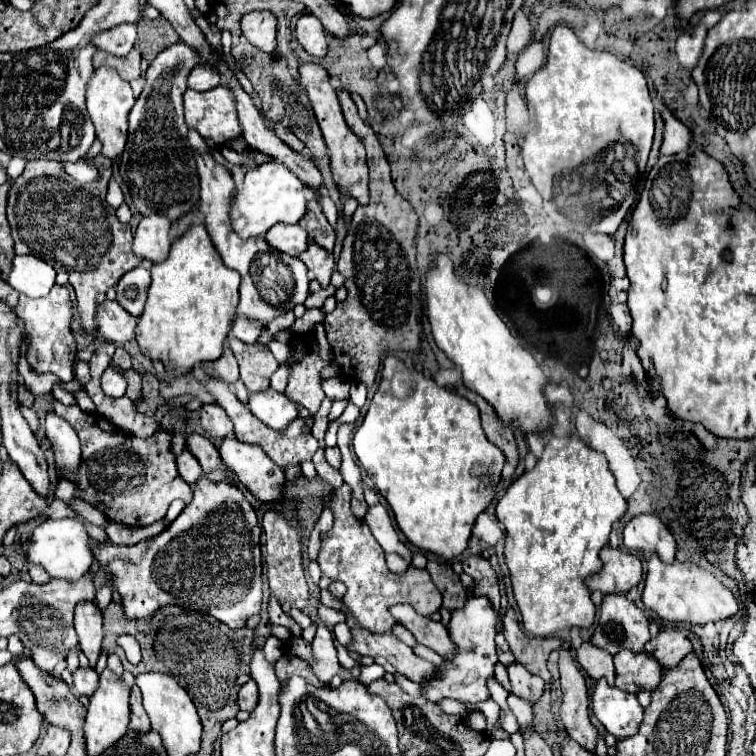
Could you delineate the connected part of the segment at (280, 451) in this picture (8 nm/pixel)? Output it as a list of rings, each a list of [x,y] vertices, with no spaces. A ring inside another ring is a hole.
[[[209,379],[209,381],[205,383],[205,387],[207,387],[207,391],[215,397],[217,405],[221,405],[221,407],[227,411],[227,415],[231,417],[231,421],[233,421],[233,425],[235,425],[235,437],[237,437],[239,441],[243,441],[243,443],[255,443],[255,445],[259,445],[277,465],[285,467],[287,463],[301,463],[301,461],[305,461],[305,459],[311,459],[311,457],[315,455],[315,451],[319,449],[317,439],[315,439],[313,435],[305,435],[305,433],[303,433],[303,425],[305,425],[305,423],[311,423],[311,419],[309,419],[309,421],[303,421],[303,419],[299,417],[299,419],[295,419],[295,423],[291,423],[287,429],[275,431],[275,429],[267,427],[263,421],[259,421],[259,419],[233,395],[233,391],[229,389],[229,385],[223,383],[221,379]]]

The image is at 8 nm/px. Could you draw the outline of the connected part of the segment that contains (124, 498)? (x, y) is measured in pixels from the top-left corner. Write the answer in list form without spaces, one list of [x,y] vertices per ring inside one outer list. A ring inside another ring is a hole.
[[[53,401],[53,411],[77,431],[81,441],[81,463],[69,479],[81,491],[79,497],[103,511],[109,521],[143,527],[163,519],[175,499],[191,503],[191,487],[177,475],[171,433],[157,431],[151,439],[141,439],[121,431],[99,413],[81,411],[79,405],[65,407]]]

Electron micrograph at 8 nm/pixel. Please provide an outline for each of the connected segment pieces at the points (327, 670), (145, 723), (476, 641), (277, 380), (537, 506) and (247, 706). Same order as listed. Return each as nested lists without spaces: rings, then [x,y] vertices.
[[[319,625],[317,635],[311,641],[311,649],[313,649],[311,671],[315,673],[315,677],[319,681],[327,683],[333,675],[341,675],[343,681],[351,679],[351,675],[347,671],[343,671],[339,661],[337,661],[337,651],[333,647],[333,633],[329,629],[325,629],[325,625]]]
[[[137,685],[131,689],[131,729],[141,731],[141,733],[151,729],[149,727],[149,717],[145,713],[143,705],[141,705],[141,691],[139,691]]]
[[[469,597],[461,609],[451,611],[451,621],[447,625],[449,637],[455,643],[455,655],[443,657],[445,665],[435,667],[435,675],[429,681],[421,683],[423,697],[431,703],[439,703],[443,699],[457,699],[463,703],[481,703],[491,697],[487,679],[495,675],[497,665],[497,611],[487,597]]]
[[[279,367],[273,375],[271,375],[271,389],[275,389],[275,391],[279,391],[279,393],[283,393],[285,391],[285,385],[287,385],[287,369],[283,369],[283,367]]]
[[[575,433],[569,437],[551,437],[535,469],[523,473],[511,483],[497,503],[497,519],[505,525],[505,565],[509,569],[517,607],[525,631],[537,637],[551,637],[571,627],[589,629],[595,621],[595,605],[585,587],[585,577],[601,571],[599,551],[609,543],[613,523],[623,517],[627,501],[615,485],[603,453],[589,449]]]
[[[251,679],[239,689],[239,707],[243,711],[253,711],[257,705],[257,683]]]

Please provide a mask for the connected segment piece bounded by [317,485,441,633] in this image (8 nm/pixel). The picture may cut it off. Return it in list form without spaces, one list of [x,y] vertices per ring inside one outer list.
[[[341,485],[325,495],[325,507],[333,511],[333,529],[321,541],[319,551],[319,567],[325,577],[333,581],[343,581],[349,591],[345,593],[345,603],[351,615],[361,623],[361,627],[369,629],[371,633],[391,633],[395,619],[389,613],[389,607],[395,603],[409,603],[419,611],[419,615],[433,615],[441,607],[439,589],[433,585],[429,573],[425,569],[409,567],[403,575],[395,575],[385,565],[385,553],[377,539],[371,535],[365,521],[355,519],[349,509],[351,501],[351,487]]]

